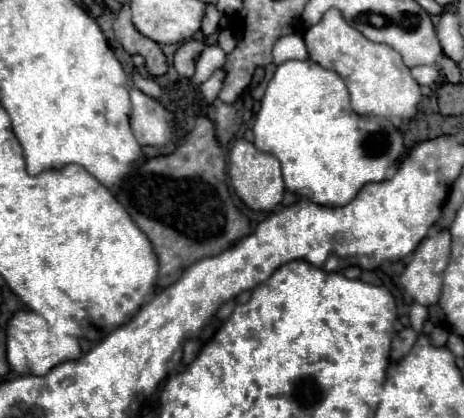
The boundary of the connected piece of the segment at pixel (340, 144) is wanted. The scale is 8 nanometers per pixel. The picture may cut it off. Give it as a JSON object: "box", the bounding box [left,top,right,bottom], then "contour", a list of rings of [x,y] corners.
{"box":[253,61,406,207],"contour":[[[286,61],[278,65],[270,79],[260,109],[253,121],[254,145],[278,157],[282,163],[282,177],[288,191],[310,199],[324,207],[342,207],[356,197],[356,193],[372,181],[384,181],[386,171],[398,163],[406,145],[402,133],[388,117],[364,117],[352,111],[348,89],[336,71],[316,65],[316,61]]]}

